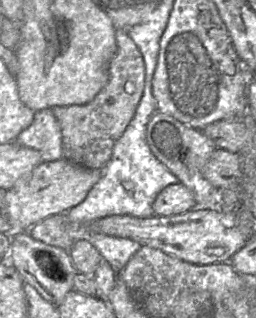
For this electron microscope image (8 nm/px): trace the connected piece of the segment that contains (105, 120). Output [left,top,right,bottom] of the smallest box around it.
[52,29,145,170]

